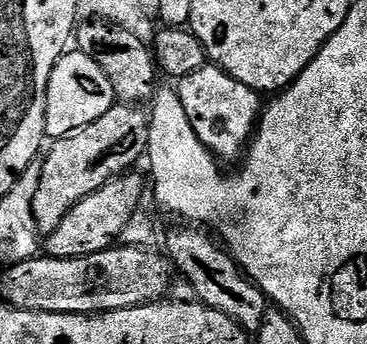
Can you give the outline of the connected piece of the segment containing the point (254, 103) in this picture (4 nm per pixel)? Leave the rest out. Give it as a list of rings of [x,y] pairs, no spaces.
[[[215,66],[194,70],[194,74],[179,80],[178,91],[182,110],[186,110],[186,118],[194,134],[198,134],[213,156],[227,162],[247,149],[262,111],[261,93],[250,86],[242,86],[242,82],[230,78],[230,74]]]

